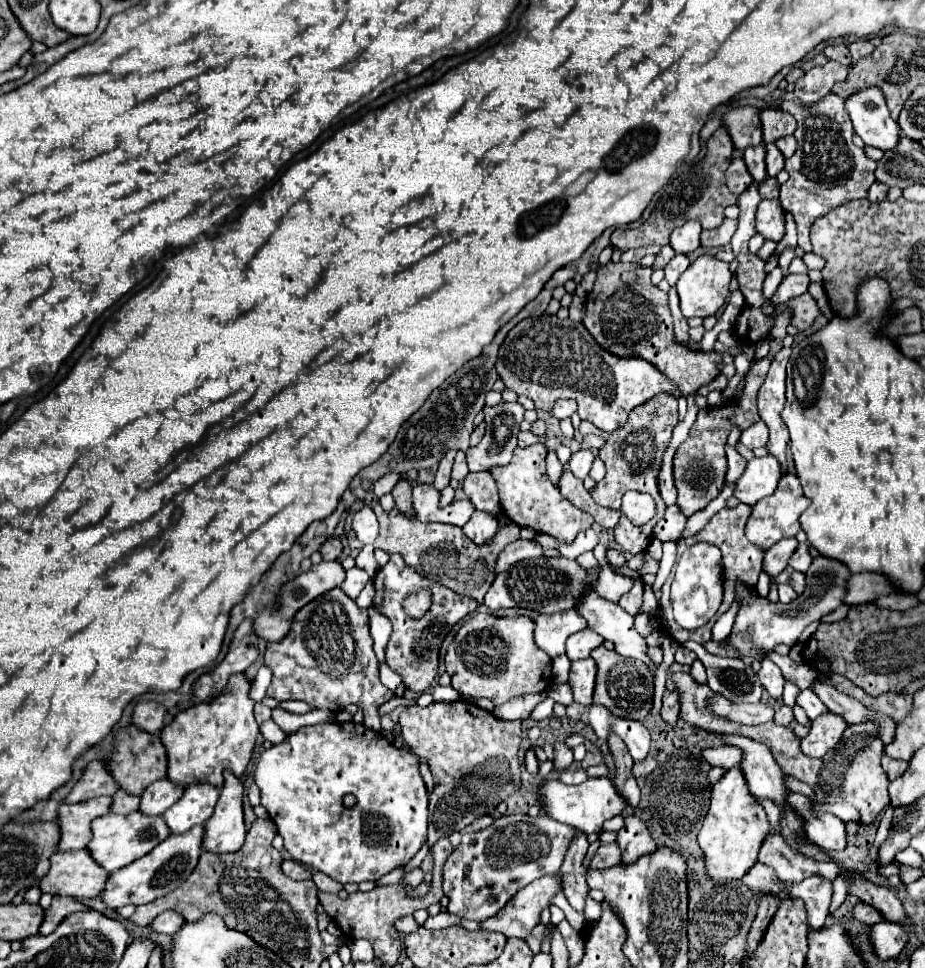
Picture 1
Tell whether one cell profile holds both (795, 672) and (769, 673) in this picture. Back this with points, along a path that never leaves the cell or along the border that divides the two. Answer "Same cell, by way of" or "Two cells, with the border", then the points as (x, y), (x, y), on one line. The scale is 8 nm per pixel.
Two cells, with the border (767, 658), (769, 658), (769, 660), (773, 660), (780, 667), (780, 670), (782, 670), (783, 677), (787, 681)

